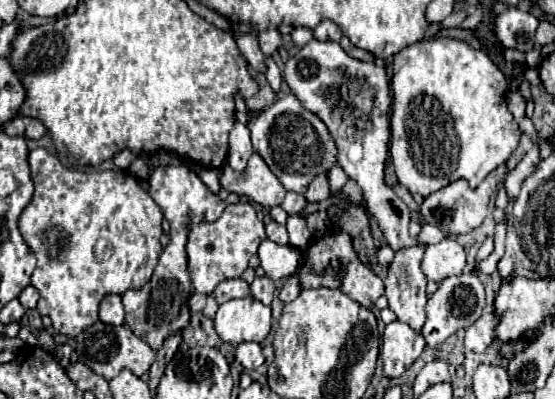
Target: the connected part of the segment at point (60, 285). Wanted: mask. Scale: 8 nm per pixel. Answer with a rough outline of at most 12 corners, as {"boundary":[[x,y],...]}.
{"boundary":[[30,151],[38,311],[74,337],[150,281],[162,211],[132,177]]}

